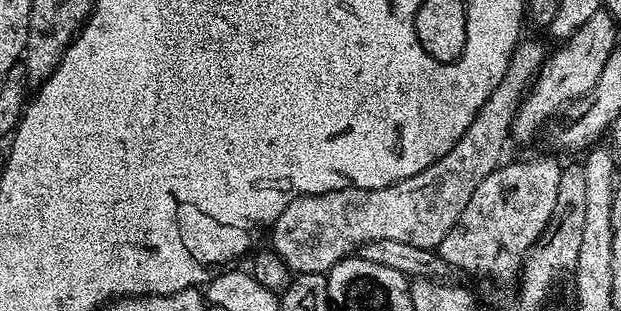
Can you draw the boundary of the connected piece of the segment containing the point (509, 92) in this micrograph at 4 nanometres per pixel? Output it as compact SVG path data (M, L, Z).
M534 40L519 43L504 78L500 78L500 86L496 86L484 106L480 106L476 118L472 118L472 126L464 130L456 146L452 146L444 158L432 162L432 166L420 170L420 174L376 190L345 188L296 198L272 226L272 251L291 273L325 274L345 256L357 253L367 240L388 239L408 242L408 246L437 249L444 234L456 226L456 218L460 218L464 206L468 206L468 198L472 198L476 186L503 163L502 151L506 140L511 139L510 127L518 106L547 56L547 50Z

